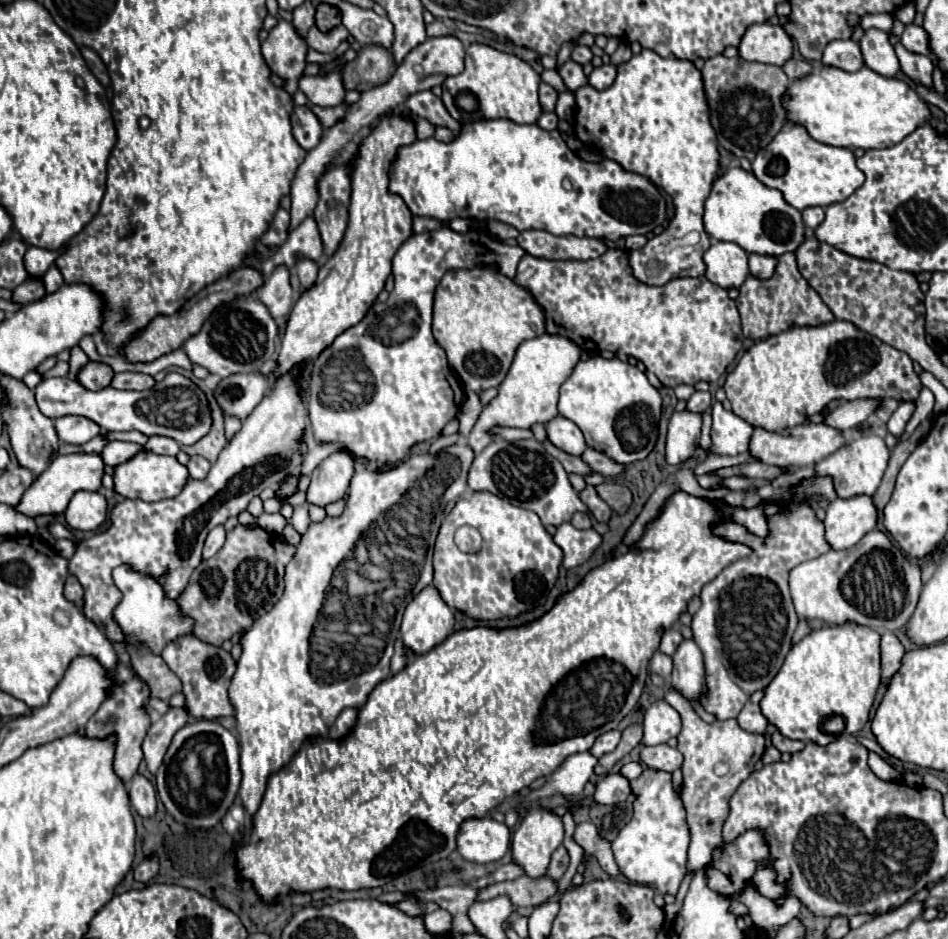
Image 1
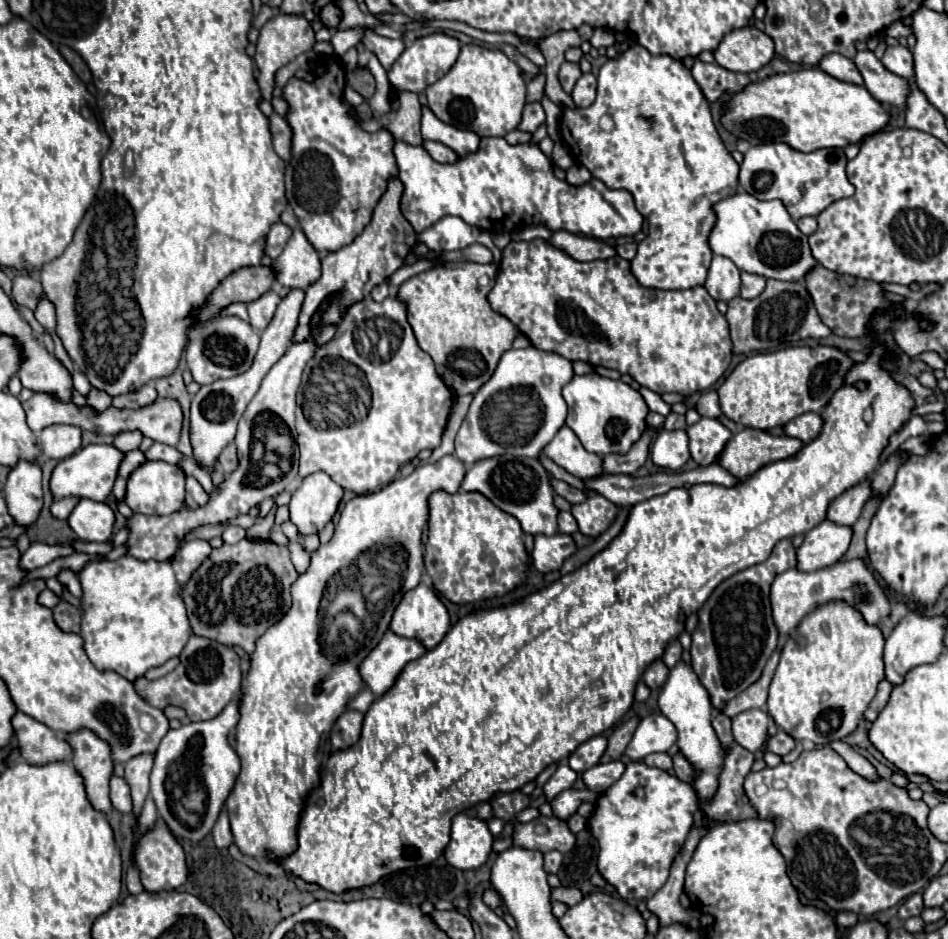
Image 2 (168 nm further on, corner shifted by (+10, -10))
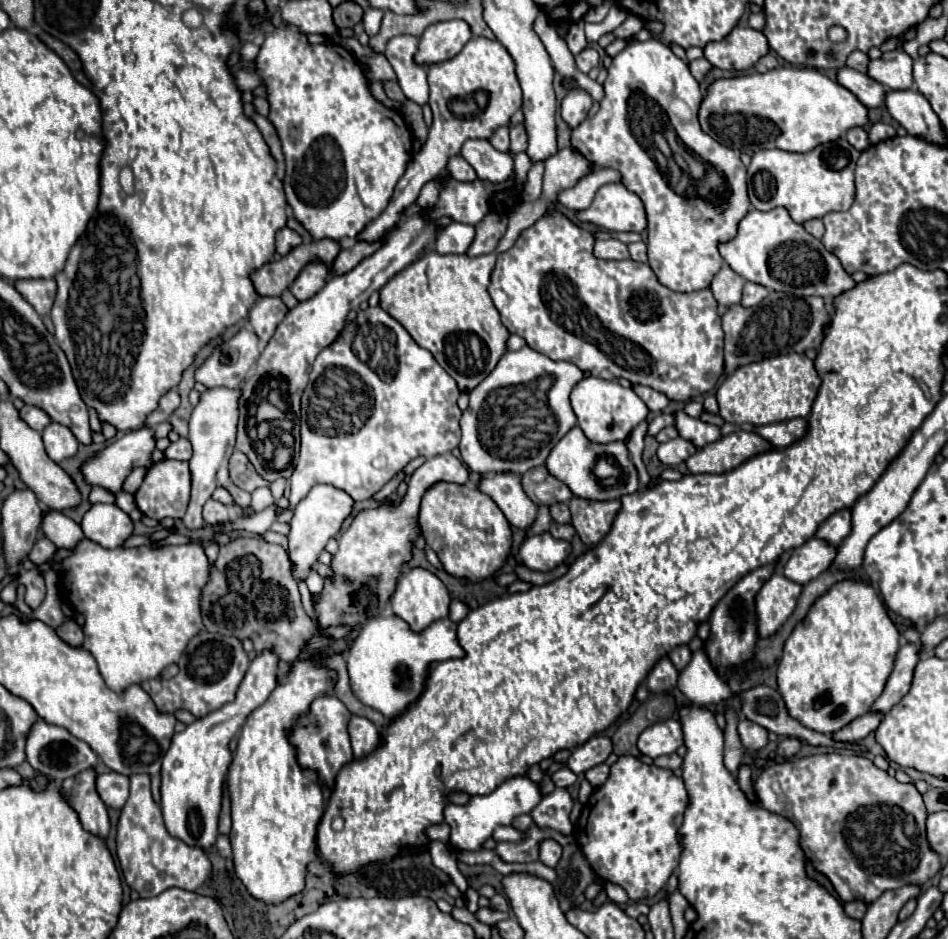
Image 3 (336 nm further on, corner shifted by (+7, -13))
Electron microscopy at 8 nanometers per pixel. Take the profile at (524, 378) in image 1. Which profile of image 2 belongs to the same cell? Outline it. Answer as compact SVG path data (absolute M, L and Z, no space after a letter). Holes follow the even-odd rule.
M536 347L526 349L510 349L502 355L492 379L480 387L474 395L470 411L462 421L462 427L456 435L456 457L464 465L472 465L474 461L496 457L496 455L520 455L520 457L538 457L542 447L556 435L556 431L564 425L566 419L566 403L560 395L562 387L572 379L572 361L564 359L558 353L540 351Z

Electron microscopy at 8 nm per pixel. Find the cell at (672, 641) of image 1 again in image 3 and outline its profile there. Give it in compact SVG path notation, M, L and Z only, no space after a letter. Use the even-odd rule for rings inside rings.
M677 646L675 650L671 650L669 658L675 664L675 668L681 672L689 664L689 660L691 660L691 650L689 650L689 646Z

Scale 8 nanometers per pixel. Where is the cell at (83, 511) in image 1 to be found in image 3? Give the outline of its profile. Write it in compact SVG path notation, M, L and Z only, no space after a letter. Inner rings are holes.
M93 504L81 522L83 534L103 548L119 548L133 534L133 522L115 504Z

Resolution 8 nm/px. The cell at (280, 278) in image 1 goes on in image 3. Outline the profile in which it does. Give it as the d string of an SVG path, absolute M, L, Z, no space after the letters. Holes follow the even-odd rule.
M261 298L249 312L249 324L261 340L261 346L271 340L279 322L285 318L287 306L281 298Z

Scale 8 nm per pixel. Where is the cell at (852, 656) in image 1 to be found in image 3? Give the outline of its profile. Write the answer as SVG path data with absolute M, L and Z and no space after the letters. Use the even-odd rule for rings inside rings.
M847 578L833 584L823 596L819 596L813 602L807 616L795 626L795 630L785 642L783 658L777 670L777 684L789 714L815 732L833 734L835 730L841 730L857 716L869 712L871 704L883 692L883 686L893 670L897 650L899 650L899 630L889 618L877 588L861 578L857 580ZM821 694L829 694L831 702L819 704Z

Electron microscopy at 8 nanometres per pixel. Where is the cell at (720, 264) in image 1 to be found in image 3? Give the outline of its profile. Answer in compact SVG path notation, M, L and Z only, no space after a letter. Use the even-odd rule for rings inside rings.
M723 264L719 274L715 274L715 278L711 282L711 290L719 304L733 306L733 304L741 302L743 284L745 284L745 280L737 272L733 272L727 264Z

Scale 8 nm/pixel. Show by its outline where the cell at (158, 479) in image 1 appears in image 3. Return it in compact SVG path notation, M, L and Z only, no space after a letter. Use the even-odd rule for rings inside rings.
M161 460L155 462L147 474L145 480L141 484L141 488L135 492L135 500L139 510L155 520L163 520L163 518L183 518L187 504L189 504L189 494L191 494L191 474L189 474L189 462L181 462L181 460Z

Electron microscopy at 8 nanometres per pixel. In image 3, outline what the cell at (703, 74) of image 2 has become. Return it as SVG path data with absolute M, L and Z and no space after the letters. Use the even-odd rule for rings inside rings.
M697 58L697 60L691 60L689 62L689 70L701 82L705 78L705 74L711 70L711 64L705 58Z

